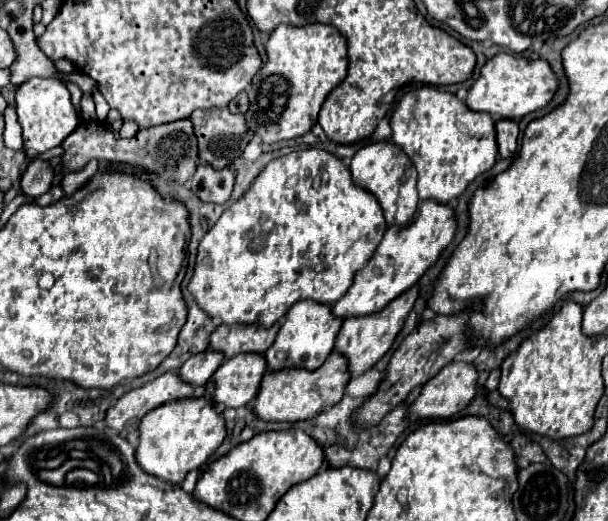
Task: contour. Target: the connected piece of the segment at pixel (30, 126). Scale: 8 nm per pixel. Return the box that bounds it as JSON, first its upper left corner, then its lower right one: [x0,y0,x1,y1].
[16,78,78,154]

